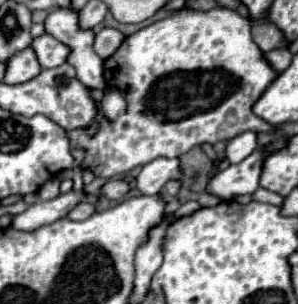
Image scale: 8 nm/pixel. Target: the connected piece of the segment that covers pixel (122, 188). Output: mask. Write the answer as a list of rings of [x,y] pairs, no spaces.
[[[109,180],[101,190],[103,196],[107,196],[109,200],[119,200],[125,198],[125,194],[129,192],[129,184],[125,180]]]

